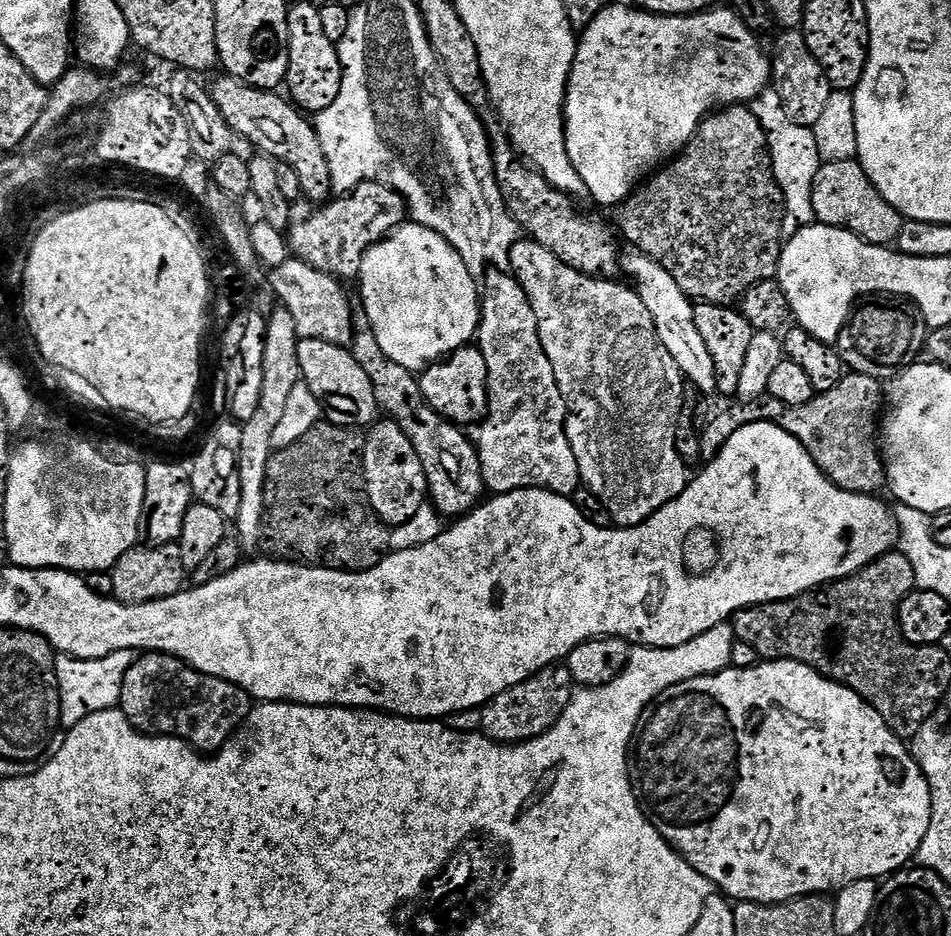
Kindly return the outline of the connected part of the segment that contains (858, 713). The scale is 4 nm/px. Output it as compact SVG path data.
M770 660L759 662L752 668L729 666L710 676L690 678L670 686L670 690L663 692L651 705L630 752L628 773L646 818L683 860L690 862L698 874L702 874L732 902L749 900L751 904L784 904L800 896L835 894L854 882L879 881L909 867L922 846L922 838L926 838L926 830L930 830L932 791L909 745L892 733L882 714L878 714L878 710L874 710L874 706L865 702L858 693L796 660Z

